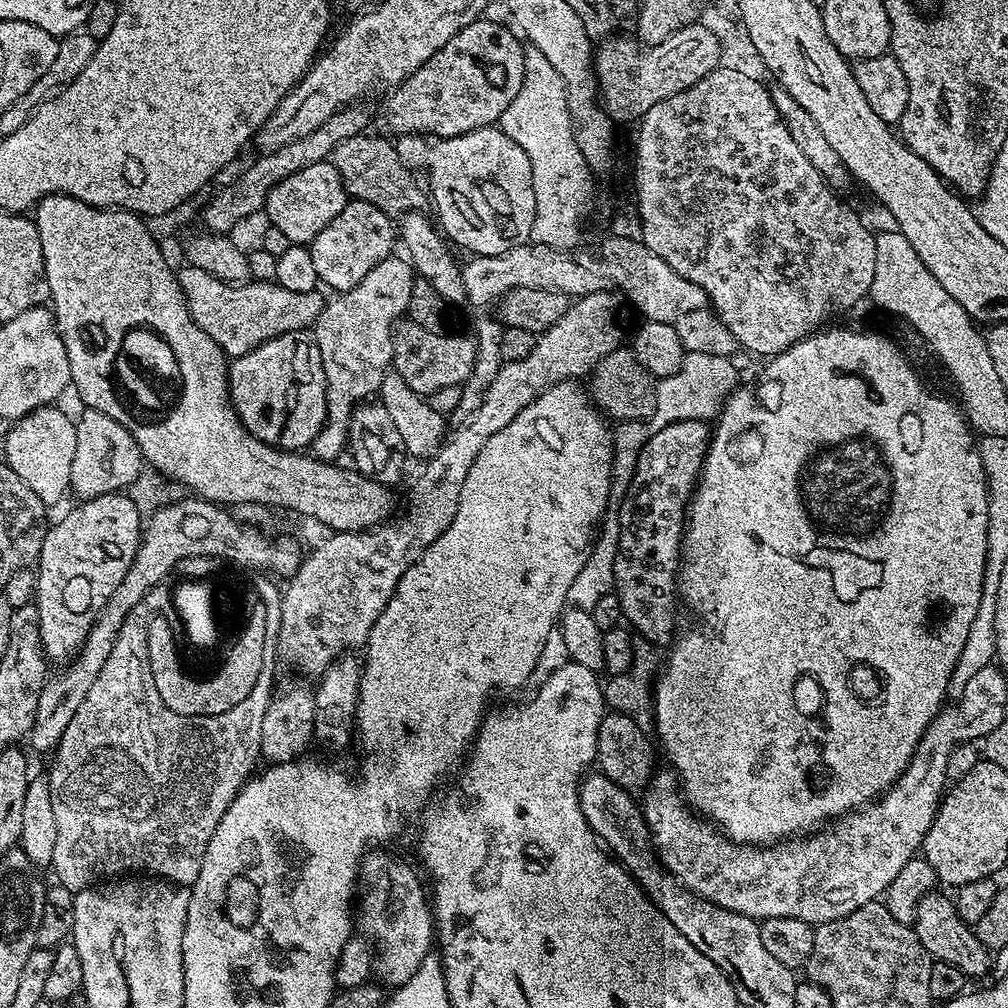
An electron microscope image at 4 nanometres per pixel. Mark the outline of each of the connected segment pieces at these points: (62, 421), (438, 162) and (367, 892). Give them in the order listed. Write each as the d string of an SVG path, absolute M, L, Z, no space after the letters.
M60 406L36 408L21 420L15 421L4 440L3 459L12 467L14 474L37 490L44 488L71 489L70 465L74 463L76 426L73 417L67 416Z
M498 126L476 128L461 136L445 136L433 144L436 145L428 152L426 188L434 208L436 204L435 219L443 235L457 249L465 248L472 256L506 254L514 246L529 243L534 226L534 178L526 150Z
M369 850L360 862L354 920L359 931L374 941L374 976L381 985L410 982L418 974L418 966L433 951L434 913L425 885L420 885L410 865L391 860L384 850Z

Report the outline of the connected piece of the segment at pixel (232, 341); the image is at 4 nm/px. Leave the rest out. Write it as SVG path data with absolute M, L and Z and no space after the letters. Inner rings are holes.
M191 266L179 269L178 279L180 290L184 295L184 302L194 318L194 322L202 330L206 330L206 334L210 334L210 338L214 338L214 342L218 342L218 346L229 358L246 354L259 344L264 344L267 340L273 340L287 332L303 332L311 329L326 303L325 297L320 297L319 291L294 294L294 290L286 290L281 284L275 282L227 284L210 274L206 274L206 270L198 270Z

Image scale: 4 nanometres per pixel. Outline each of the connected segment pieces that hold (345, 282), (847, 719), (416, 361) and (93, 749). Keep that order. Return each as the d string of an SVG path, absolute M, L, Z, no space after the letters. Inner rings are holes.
M349 199L342 214L338 214L338 218L334 218L334 222L330 222L330 226L311 242L314 270L318 270L320 284L333 288L331 291L336 294L358 286L378 262L393 255L392 243L395 245L397 240L393 217L378 210L378 206L370 206L370 202Z
M836 326L817 330L812 335L805 336L803 340L797 340L789 348L779 352L777 356L771 357L765 363L768 365L765 366L760 381L753 388L737 387L736 391L728 397L725 406L715 417L714 431L708 442L708 455L704 458L704 468L700 471L691 501L686 509L686 527L682 541L683 567L678 572L678 592L683 603L685 600L689 610L696 615L696 625L689 632L682 633L681 631L675 637L671 647L667 649L669 650L668 665L665 666L664 673L662 673L662 668L654 684L654 732L660 735L660 744L668 751L668 760L673 764L669 765L674 769L682 785L683 799L701 817L710 818L711 823L717 829L722 830L723 835L727 836L733 844L771 846L780 843L781 840L796 838L801 834L811 834L821 826L871 804L873 800L887 792L906 770L922 734L945 703L944 695L946 697L949 695L952 672L962 654L962 646L966 646L966 637L970 634L970 622L974 622L974 614L978 614L978 602L982 602L986 550L988 549L988 479L984 473L984 463L980 457L977 441L972 441L974 431L968 422L968 417L964 415L961 405L955 399L952 401L944 396L935 396L924 385L924 380L916 373L915 366L890 339L879 336L876 332L859 332L856 328L832 327Z
M411 322L401 323L395 329L392 338L392 368L400 375L402 382L406 382L406 386L410 386L410 390L419 396L427 398L434 394L434 390L460 386L466 382L466 378L470 378L476 357L475 339L471 335L452 335L448 332L422 330L422 326Z
M157 586L130 610L126 622L115 633L114 650L110 650L110 658L106 658L106 666L102 666L102 674L98 674L94 686L86 694L86 699L82 701L82 706L78 706L78 714L74 714L70 726L66 726L66 734L56 743L54 755L51 757L52 769L46 773L48 789L50 790L50 806L54 808L54 823L58 825L58 839L54 842L54 854L50 865L51 871L56 871L55 879L62 886L66 886L75 894L81 888L93 887L97 882L107 881L109 878L119 877L121 874L147 874L152 878L170 880L173 884L191 886L198 878L202 870L202 862L206 858L206 846L210 846L210 838L214 830L218 830L218 822L222 822L222 814L234 802L234 798L242 790L242 786L253 775L256 760L261 759L260 739L262 738L262 718L266 714L269 702L272 701L274 683L272 678L274 668L271 663L262 664L262 674L258 680L258 686L252 692L252 698L236 706L234 710L226 714L186 714L178 712L172 706L168 706L152 678L152 668L146 666L146 656L142 654L142 640L144 640L144 622L148 620L148 610L154 604L154 600L162 596L162 586Z

